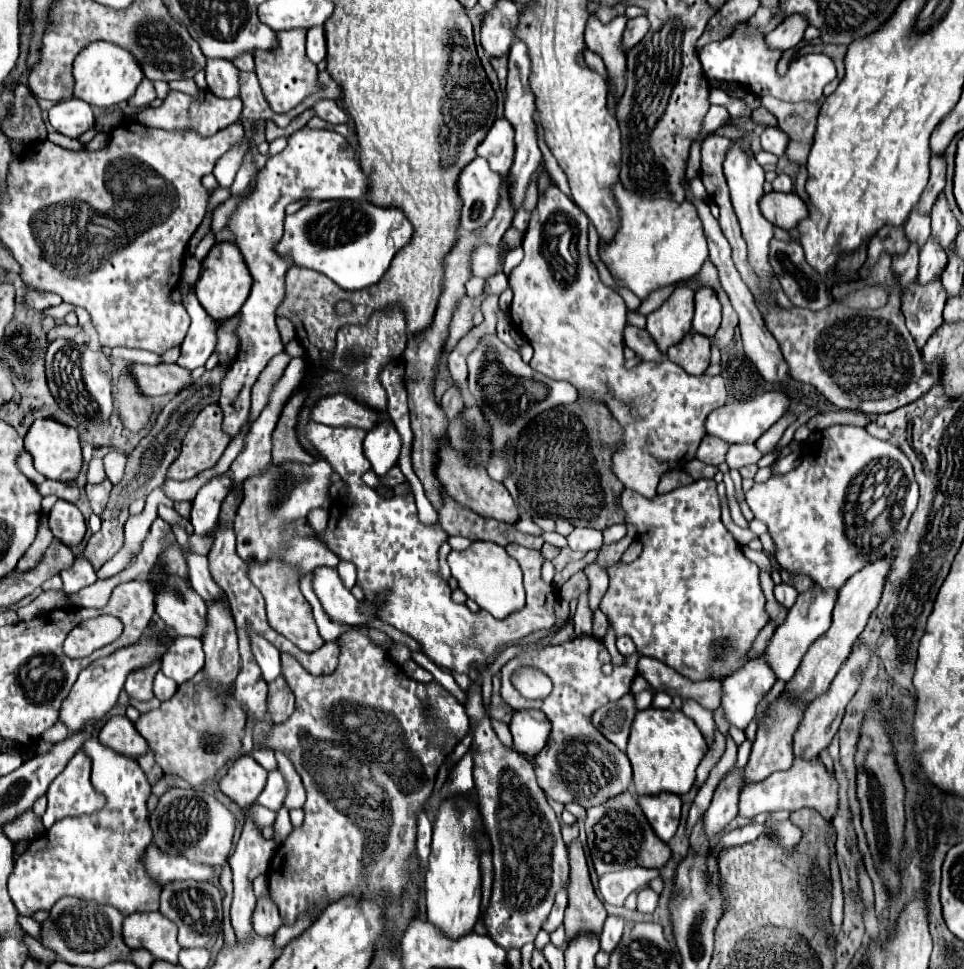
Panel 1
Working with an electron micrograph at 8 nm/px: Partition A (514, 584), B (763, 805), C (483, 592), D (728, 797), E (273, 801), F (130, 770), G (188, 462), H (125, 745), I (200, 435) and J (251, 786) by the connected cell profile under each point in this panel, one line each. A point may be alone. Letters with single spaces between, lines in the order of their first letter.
A C
B
D
E
F
G I
H
J

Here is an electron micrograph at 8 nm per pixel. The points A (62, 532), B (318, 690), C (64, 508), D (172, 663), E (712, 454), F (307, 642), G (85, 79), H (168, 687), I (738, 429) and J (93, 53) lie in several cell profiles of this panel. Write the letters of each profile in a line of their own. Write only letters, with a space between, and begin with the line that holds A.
A C
B
D
E
F
G J
H
I

